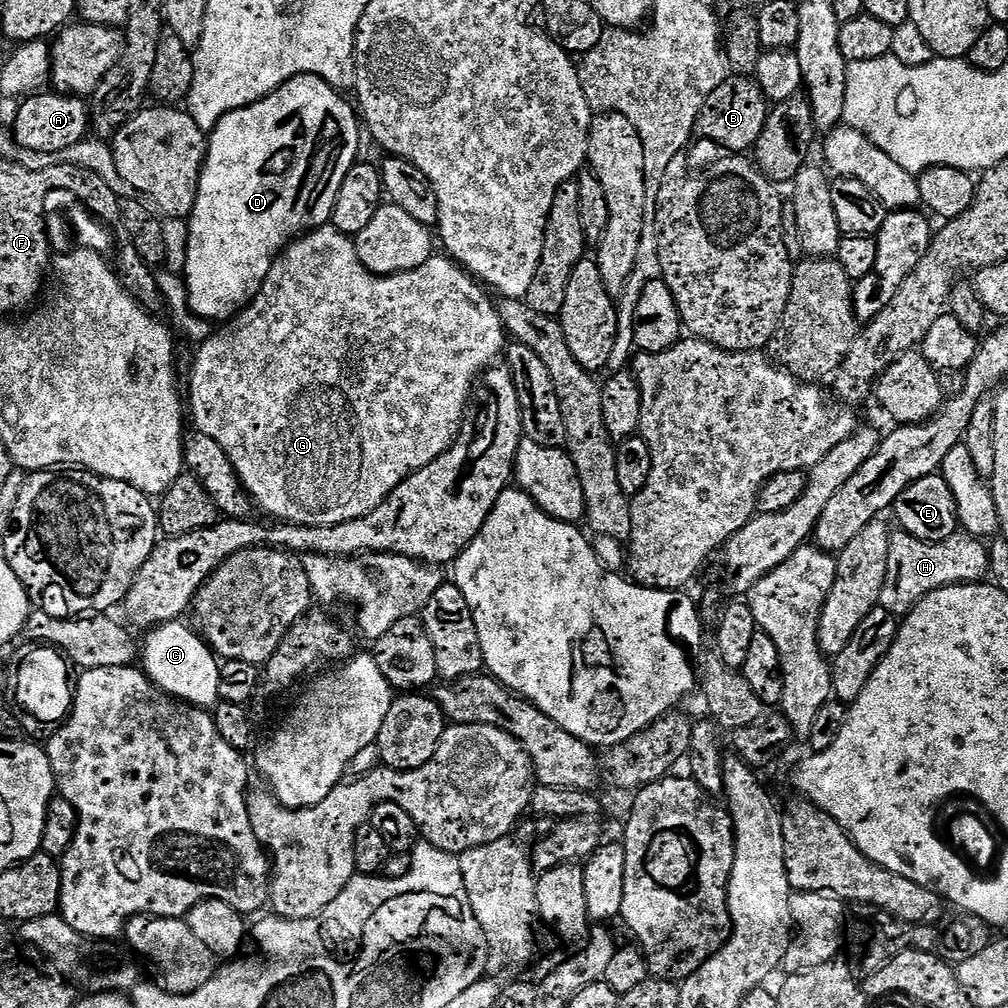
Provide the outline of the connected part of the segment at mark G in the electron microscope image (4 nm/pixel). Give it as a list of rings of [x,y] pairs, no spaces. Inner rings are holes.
[[[331,226],[323,228],[314,228],[311,232],[305,232],[303,236],[292,241],[287,248],[281,251],[277,256],[270,274],[266,274],[266,278],[262,282],[262,290],[258,290],[258,294],[252,299],[251,304],[240,309],[239,312],[233,315],[232,319],[227,321],[223,326],[217,327],[213,331],[212,336],[207,341],[201,343],[195,350],[196,361],[192,364],[192,377],[188,380],[188,398],[186,394],[186,404],[192,407],[192,420],[195,431],[206,434],[210,438],[214,438],[214,442],[218,442],[218,446],[222,446],[222,450],[226,454],[226,458],[230,460],[236,477],[240,480],[245,492],[248,493],[251,503],[256,504],[264,512],[269,512],[270,515],[276,516],[277,521],[287,522],[290,524],[301,524],[304,528],[329,528],[330,526],[338,526],[345,524],[351,520],[362,518],[366,514],[370,514],[377,506],[383,502],[388,495],[393,492],[401,482],[404,481],[410,474],[414,474],[418,470],[422,470],[422,466],[428,466],[430,462],[434,462],[434,458],[440,455],[452,445],[456,438],[457,432],[460,431],[461,423],[466,415],[466,409],[470,403],[470,397],[474,391],[474,385],[478,377],[489,366],[497,363],[496,355],[503,353],[506,348],[506,329],[503,320],[500,318],[497,305],[491,304],[482,293],[476,292],[477,285],[470,279],[469,273],[461,268],[459,264],[451,259],[445,258],[443,255],[433,255],[432,259],[427,260],[422,266],[418,266],[414,270],[406,270],[399,272],[393,276],[376,276],[370,270],[366,270],[366,266],[362,266],[362,262],[356,253],[355,239],[346,234],[342,234]]]

